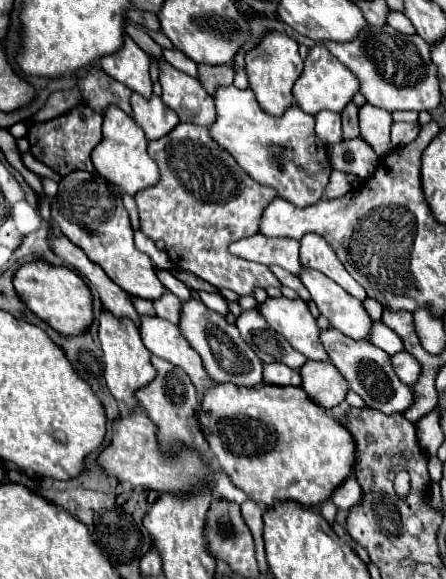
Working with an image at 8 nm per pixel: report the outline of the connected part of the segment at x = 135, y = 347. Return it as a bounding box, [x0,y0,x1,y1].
[99,311,157,409]

